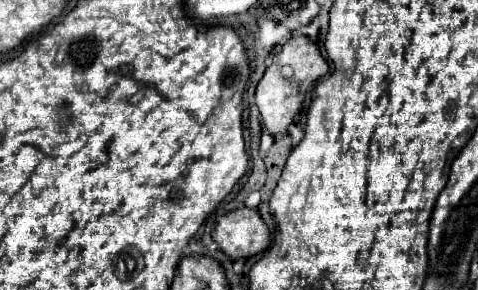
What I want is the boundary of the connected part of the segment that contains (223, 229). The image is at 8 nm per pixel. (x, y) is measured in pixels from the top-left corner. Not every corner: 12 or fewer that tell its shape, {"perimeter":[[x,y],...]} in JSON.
{"perimeter":[[247,207],[219,217],[211,235],[231,261],[269,247],[267,225]]}

